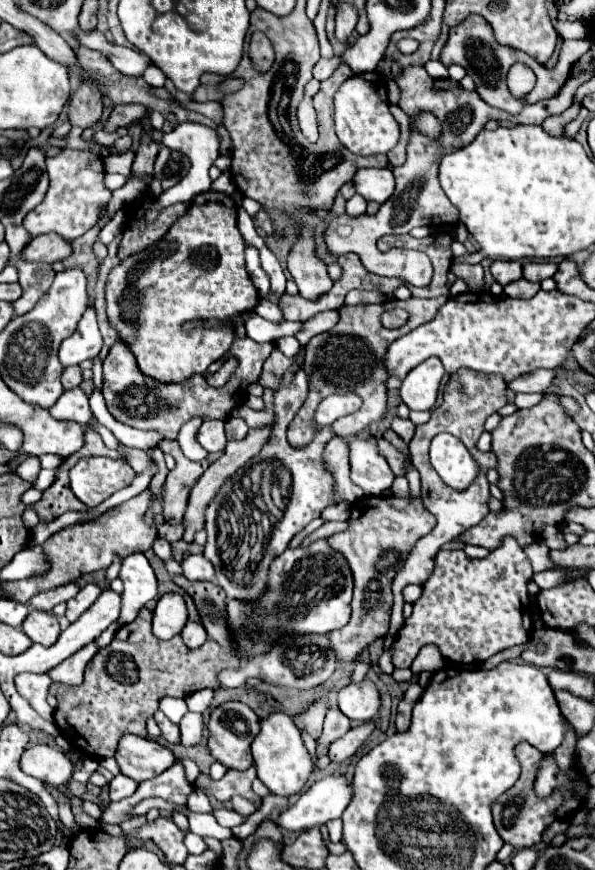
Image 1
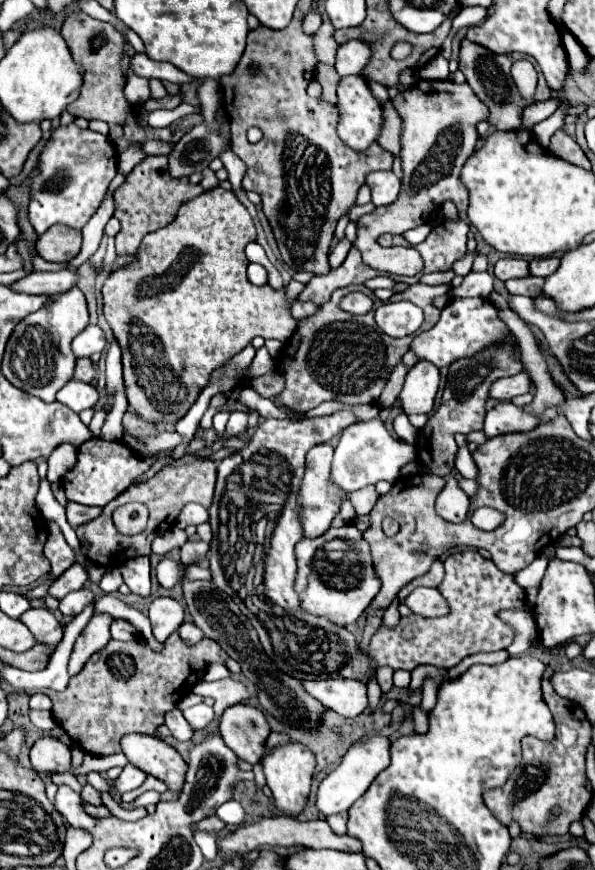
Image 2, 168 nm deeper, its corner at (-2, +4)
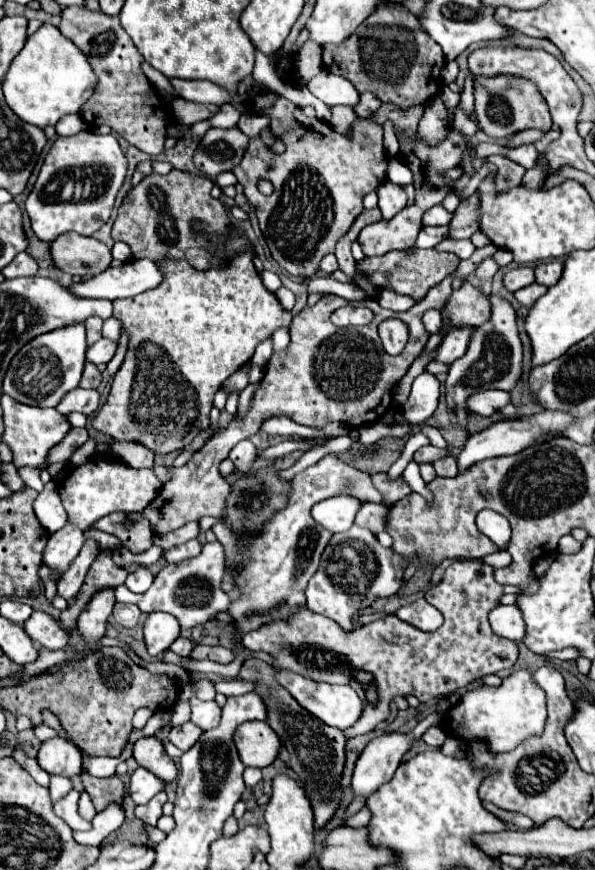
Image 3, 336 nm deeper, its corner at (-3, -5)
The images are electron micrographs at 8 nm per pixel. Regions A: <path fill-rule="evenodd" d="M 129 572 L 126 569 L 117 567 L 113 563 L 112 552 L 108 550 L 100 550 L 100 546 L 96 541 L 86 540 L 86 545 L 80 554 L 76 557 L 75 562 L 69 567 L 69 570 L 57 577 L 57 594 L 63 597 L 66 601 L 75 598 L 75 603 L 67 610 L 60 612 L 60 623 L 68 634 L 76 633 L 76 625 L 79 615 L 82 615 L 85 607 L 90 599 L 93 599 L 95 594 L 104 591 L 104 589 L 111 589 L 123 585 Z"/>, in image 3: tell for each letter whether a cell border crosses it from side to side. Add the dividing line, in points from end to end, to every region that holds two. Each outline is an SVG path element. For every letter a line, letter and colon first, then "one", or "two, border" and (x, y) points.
A: two, border (99, 549), (84, 576), (84, 580), (75, 598)

